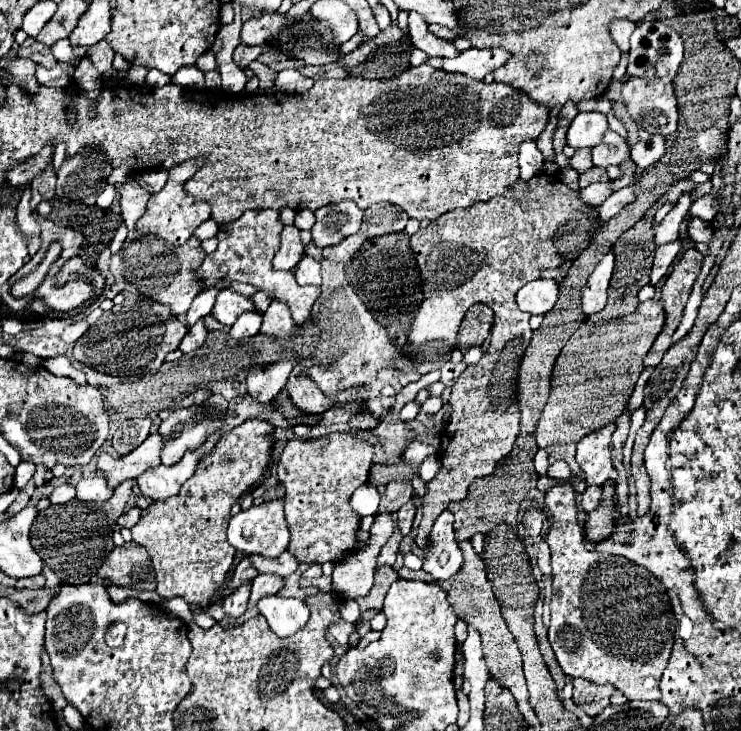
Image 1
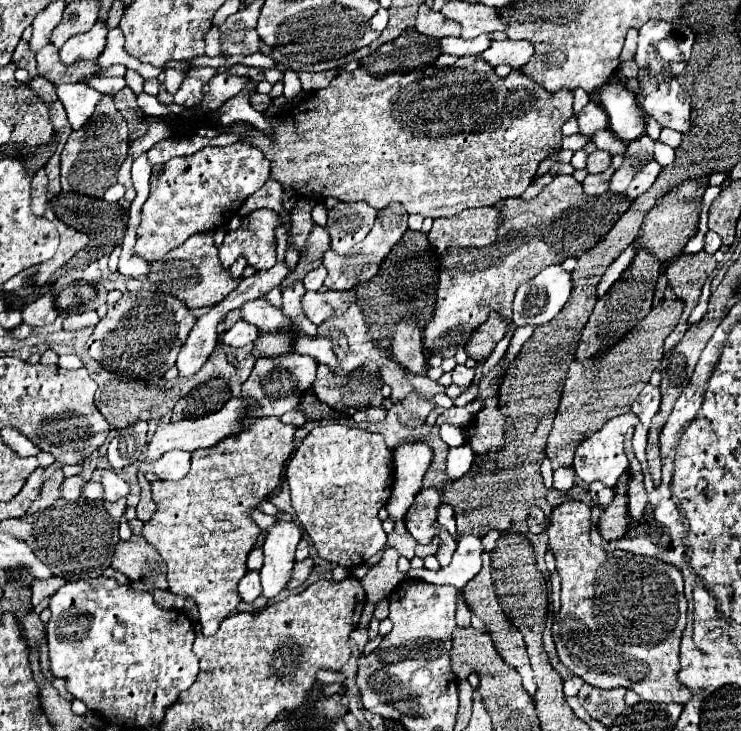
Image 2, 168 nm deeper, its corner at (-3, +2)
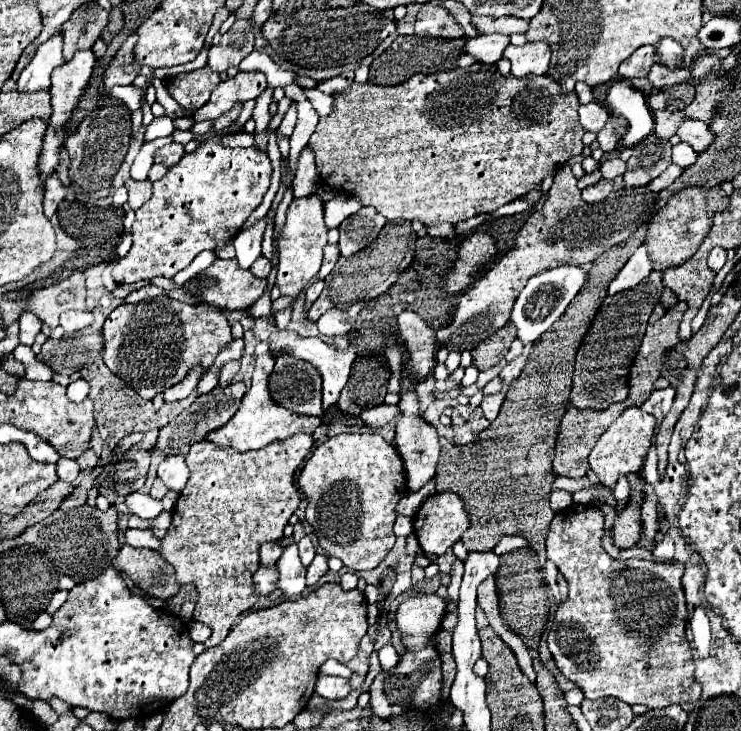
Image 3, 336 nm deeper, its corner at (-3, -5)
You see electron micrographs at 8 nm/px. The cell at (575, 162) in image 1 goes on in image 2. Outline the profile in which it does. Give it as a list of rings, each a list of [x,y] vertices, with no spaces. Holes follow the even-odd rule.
[[[594,150],[594,152],[588,156],[586,170],[588,170],[590,174],[600,174],[600,172],[604,172],[608,166],[610,166],[610,156],[608,156],[608,152]]]

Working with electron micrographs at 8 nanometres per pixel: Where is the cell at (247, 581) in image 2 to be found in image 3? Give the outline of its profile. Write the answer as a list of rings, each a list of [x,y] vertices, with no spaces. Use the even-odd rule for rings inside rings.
[[[260,567],[254,573],[254,587],[262,597],[270,595],[276,589],[276,567]]]

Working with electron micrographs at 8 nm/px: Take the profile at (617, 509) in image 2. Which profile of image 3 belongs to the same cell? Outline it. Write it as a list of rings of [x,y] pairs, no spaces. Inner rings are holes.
[[[628,479],[632,485],[632,497],[626,509],[618,515],[612,537],[614,545],[620,549],[630,549],[638,543],[642,535],[642,519],[640,519],[640,505],[644,499],[644,479]]]

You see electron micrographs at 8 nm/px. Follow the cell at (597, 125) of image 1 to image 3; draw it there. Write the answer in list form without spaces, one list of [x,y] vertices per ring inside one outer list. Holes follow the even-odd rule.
[[[592,101],[588,105],[580,105],[580,123],[586,131],[598,133],[604,127],[604,123],[608,121],[608,117],[610,117],[610,111],[604,103]]]

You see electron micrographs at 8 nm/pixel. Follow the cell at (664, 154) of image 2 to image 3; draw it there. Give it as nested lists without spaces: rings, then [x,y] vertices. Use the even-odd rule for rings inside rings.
[[[678,143],[672,149],[672,163],[680,167],[690,167],[692,163],[696,163],[696,159],[698,159],[698,153],[688,143]]]

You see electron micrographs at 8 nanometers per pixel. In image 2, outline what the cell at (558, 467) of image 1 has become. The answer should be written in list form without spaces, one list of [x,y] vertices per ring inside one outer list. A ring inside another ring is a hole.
[[[560,466],[558,470],[554,470],[554,488],[566,492],[572,488],[574,478],[576,478],[576,474],[574,474],[572,466]]]

